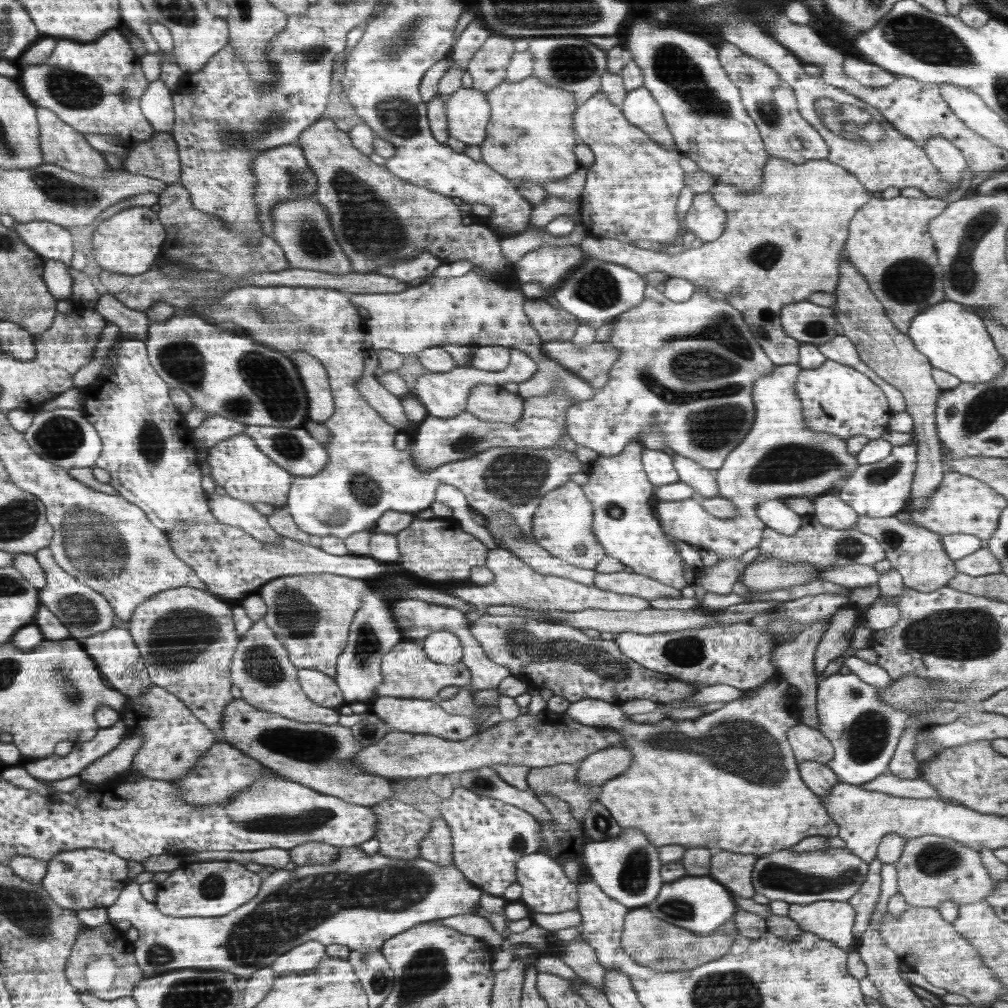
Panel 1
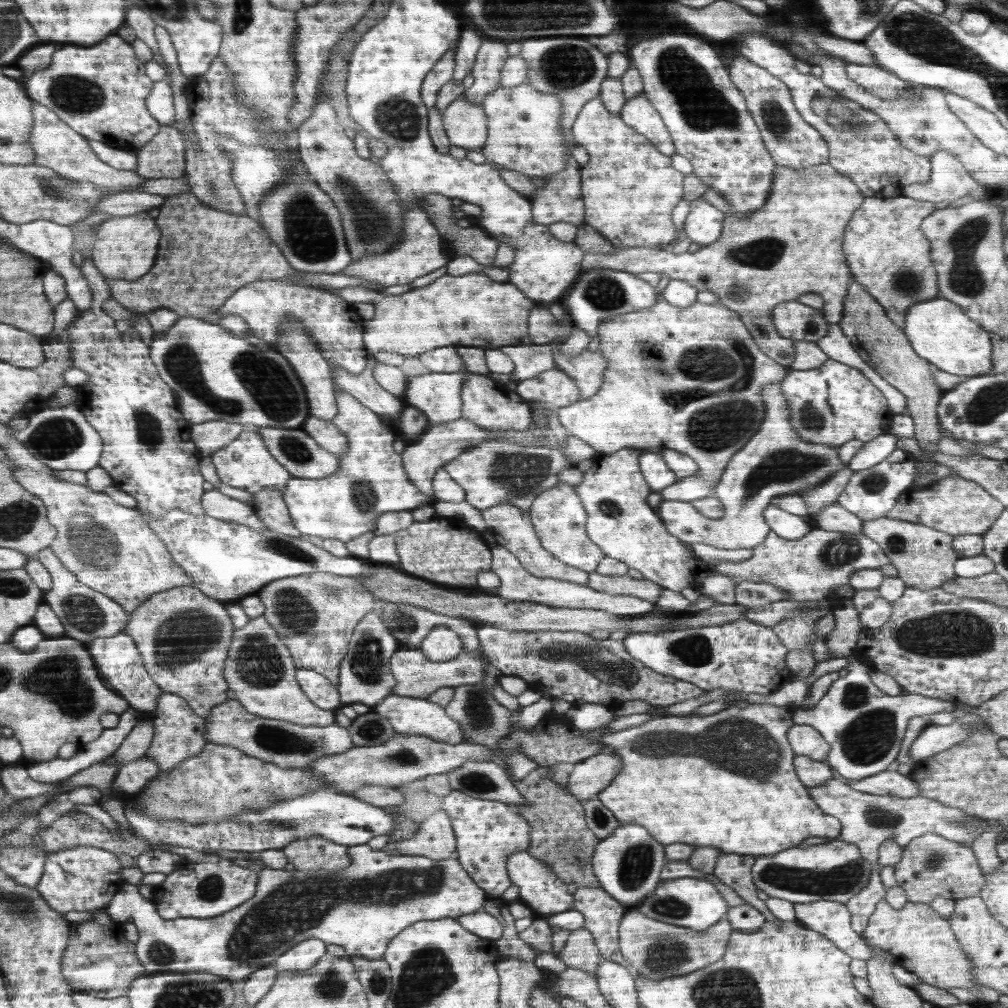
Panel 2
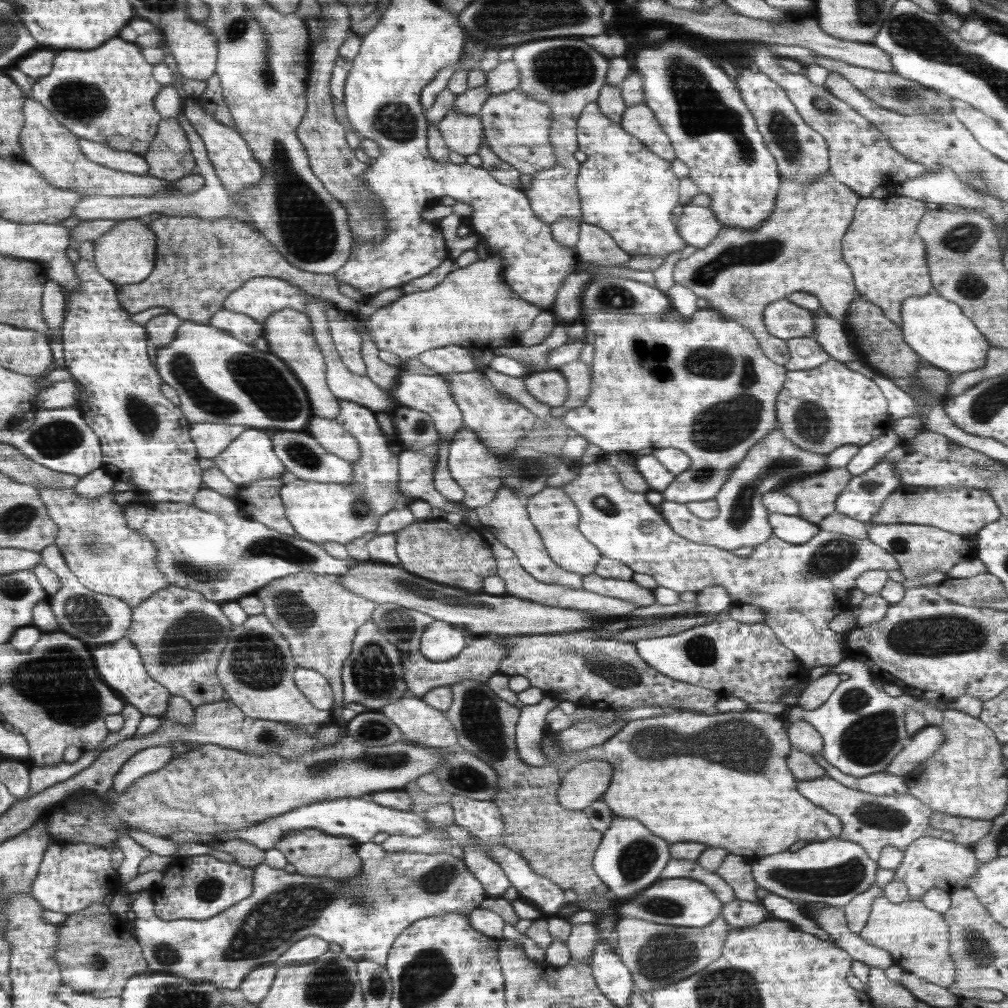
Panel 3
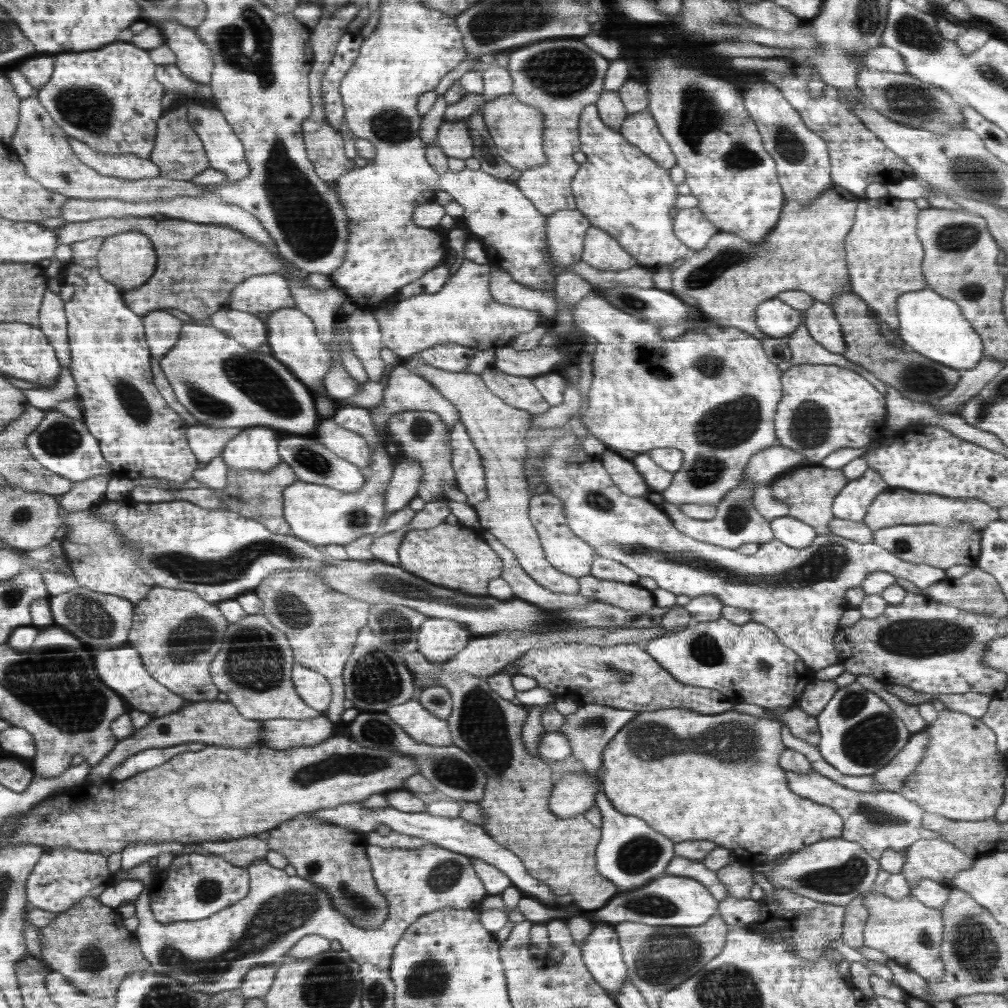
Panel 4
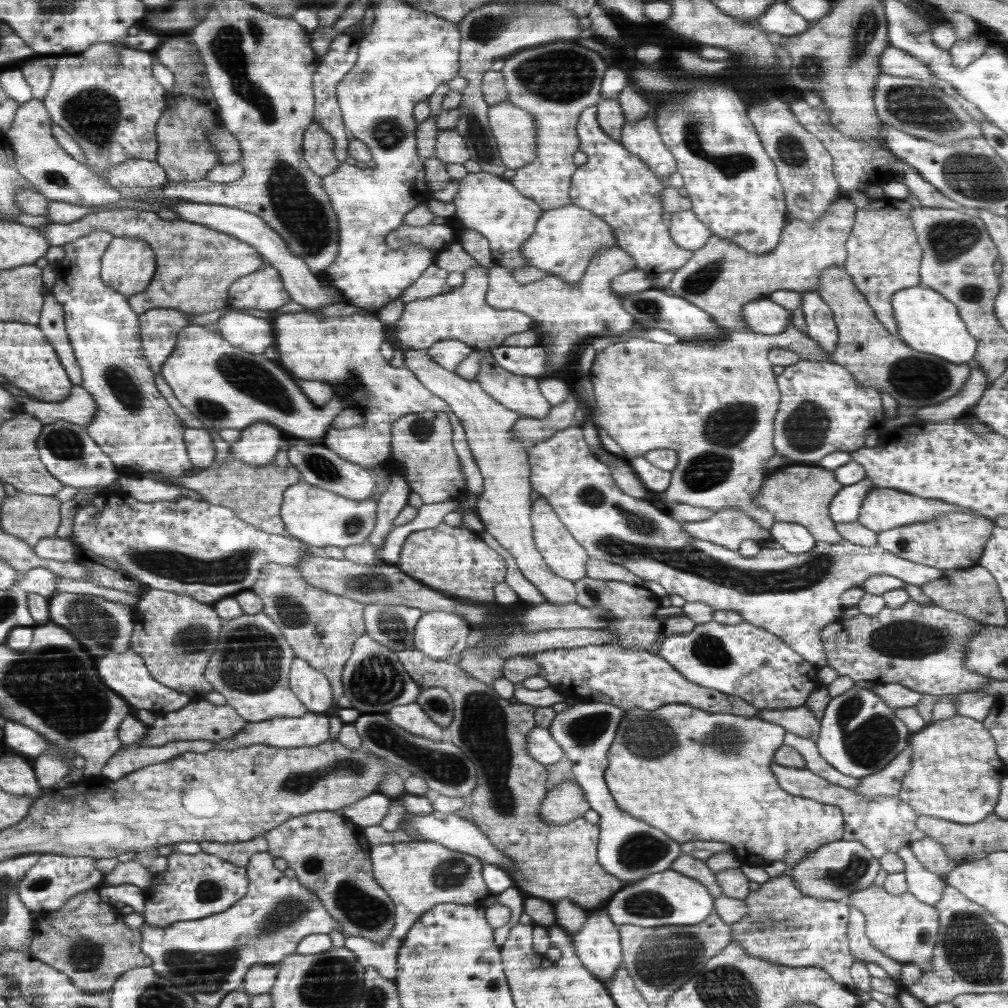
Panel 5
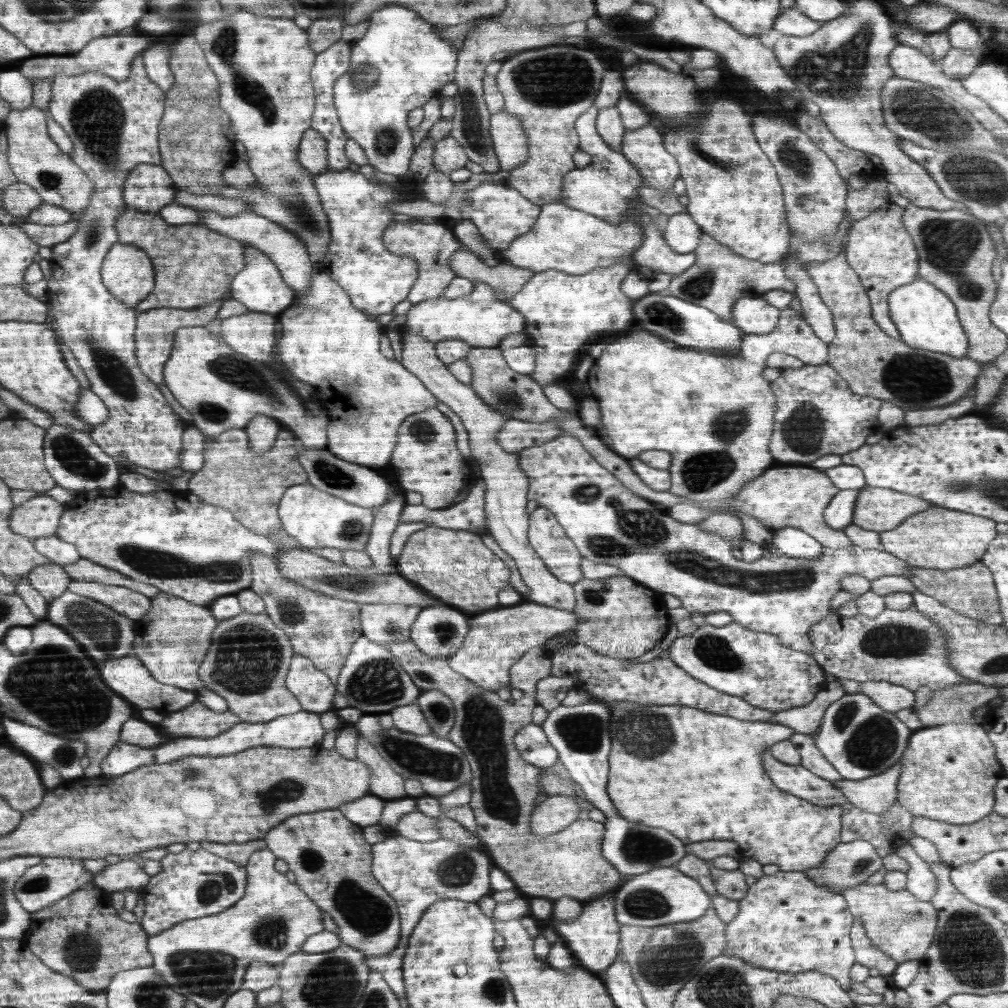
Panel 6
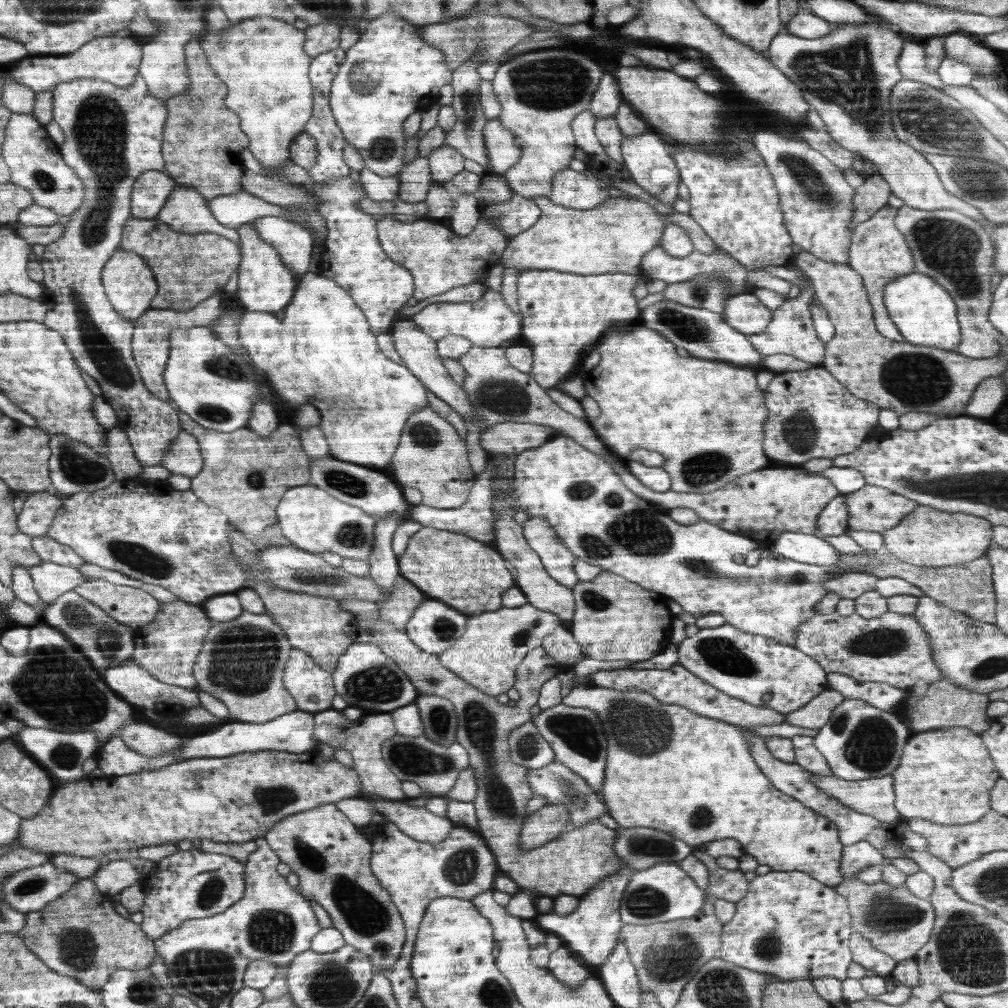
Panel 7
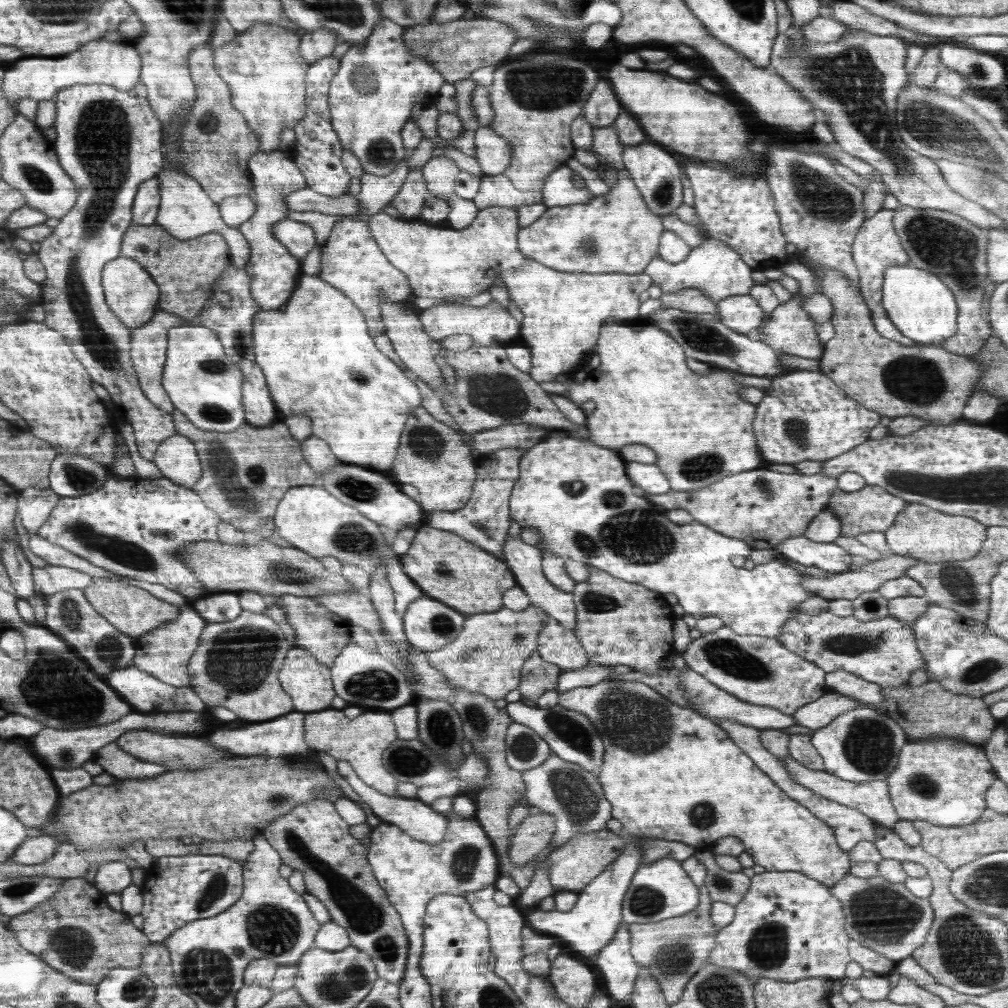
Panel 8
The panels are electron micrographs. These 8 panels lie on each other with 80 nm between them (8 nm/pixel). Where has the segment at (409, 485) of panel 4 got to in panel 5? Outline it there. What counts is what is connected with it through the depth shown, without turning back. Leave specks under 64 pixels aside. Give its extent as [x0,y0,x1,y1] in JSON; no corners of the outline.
[367,474,411,550]

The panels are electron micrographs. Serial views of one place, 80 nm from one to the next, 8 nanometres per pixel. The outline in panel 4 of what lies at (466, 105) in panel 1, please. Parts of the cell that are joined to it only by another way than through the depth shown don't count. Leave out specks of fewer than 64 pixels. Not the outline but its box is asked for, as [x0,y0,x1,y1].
[436,119,474,160]

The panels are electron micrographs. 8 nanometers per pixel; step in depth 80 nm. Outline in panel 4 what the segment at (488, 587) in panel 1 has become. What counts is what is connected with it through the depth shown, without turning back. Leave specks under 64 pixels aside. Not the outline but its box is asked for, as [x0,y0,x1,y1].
[482,531,593,609]

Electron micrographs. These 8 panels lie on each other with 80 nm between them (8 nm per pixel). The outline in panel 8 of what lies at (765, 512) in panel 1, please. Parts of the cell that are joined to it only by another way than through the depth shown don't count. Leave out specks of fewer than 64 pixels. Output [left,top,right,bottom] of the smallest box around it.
[773,535,852,574]

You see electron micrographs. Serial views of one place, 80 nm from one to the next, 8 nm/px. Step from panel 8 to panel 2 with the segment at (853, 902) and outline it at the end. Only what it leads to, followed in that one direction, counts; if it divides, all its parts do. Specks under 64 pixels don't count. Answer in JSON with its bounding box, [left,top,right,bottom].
[861,899,979,990]

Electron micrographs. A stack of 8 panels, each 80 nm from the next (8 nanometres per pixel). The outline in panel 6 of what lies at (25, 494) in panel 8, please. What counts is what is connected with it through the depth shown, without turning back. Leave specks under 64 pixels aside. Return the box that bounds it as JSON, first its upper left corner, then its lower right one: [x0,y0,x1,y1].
[10,495,66,539]

